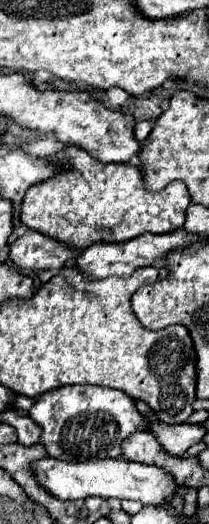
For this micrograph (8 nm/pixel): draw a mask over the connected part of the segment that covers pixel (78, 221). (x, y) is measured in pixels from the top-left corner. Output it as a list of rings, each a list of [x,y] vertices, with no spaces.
[[[69,147],[67,151],[57,153],[53,159],[63,159],[69,163],[69,167],[57,173],[53,179],[37,183],[27,189],[27,195],[21,205],[21,215],[19,215],[19,221],[25,227],[35,229],[43,235],[49,235],[61,241],[63,245],[79,251],[91,247],[93,243],[109,243],[109,241],[121,243],[121,241],[139,237],[143,233],[169,233],[183,227],[185,209],[191,203],[189,191],[183,181],[169,183],[161,193],[149,193],[143,187],[141,171],[129,163],[99,163],[79,147]]]

